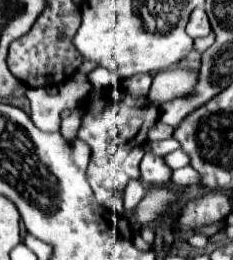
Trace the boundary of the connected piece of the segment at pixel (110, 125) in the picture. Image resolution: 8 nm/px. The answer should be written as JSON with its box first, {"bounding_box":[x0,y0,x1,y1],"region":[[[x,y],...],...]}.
{"bounding_box":[77,93,159,215],"region":[[[125,93],[121,101],[105,107],[101,113],[93,115],[89,111],[83,111],[81,115],[81,127],[79,127],[77,137],[91,147],[91,163],[87,169],[89,183],[93,187],[97,201],[119,215],[123,215],[123,197],[119,195],[119,191],[123,191],[123,187],[129,183],[129,177],[125,175],[121,165],[125,157],[129,155],[129,151],[135,147],[131,141],[143,131],[145,133],[143,143],[145,143],[149,129],[157,121],[159,121],[159,105],[153,103],[147,95],[131,97],[129,93]]]}

